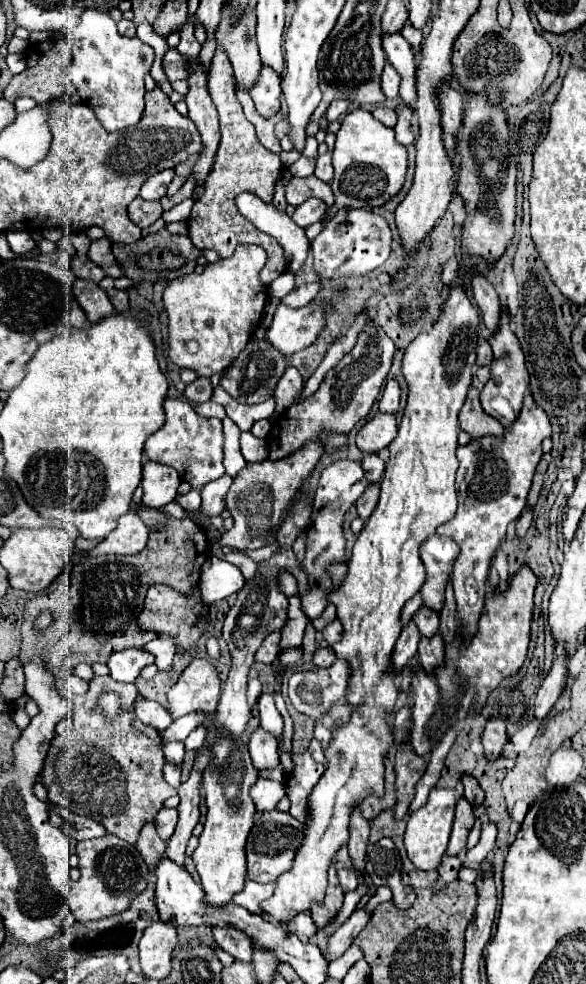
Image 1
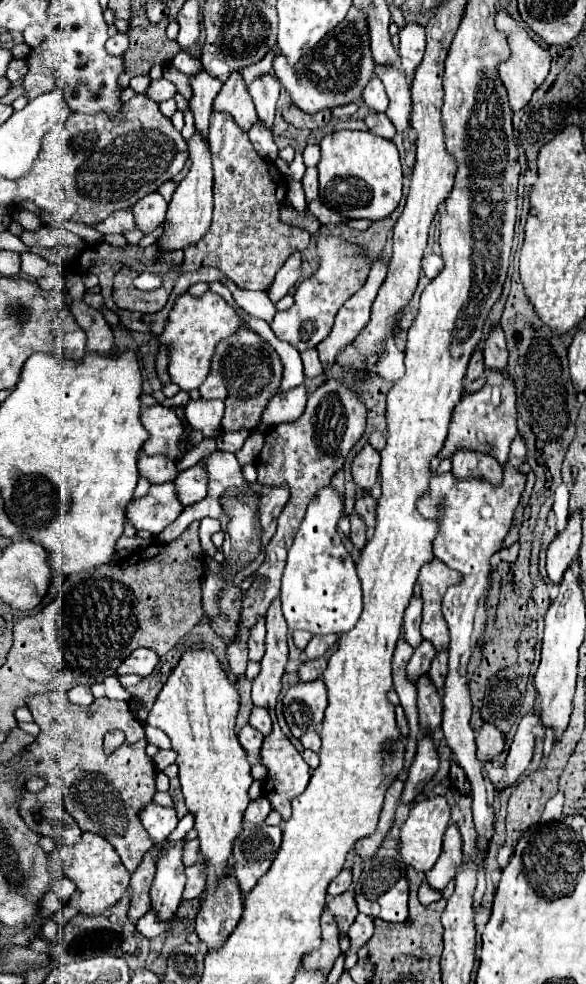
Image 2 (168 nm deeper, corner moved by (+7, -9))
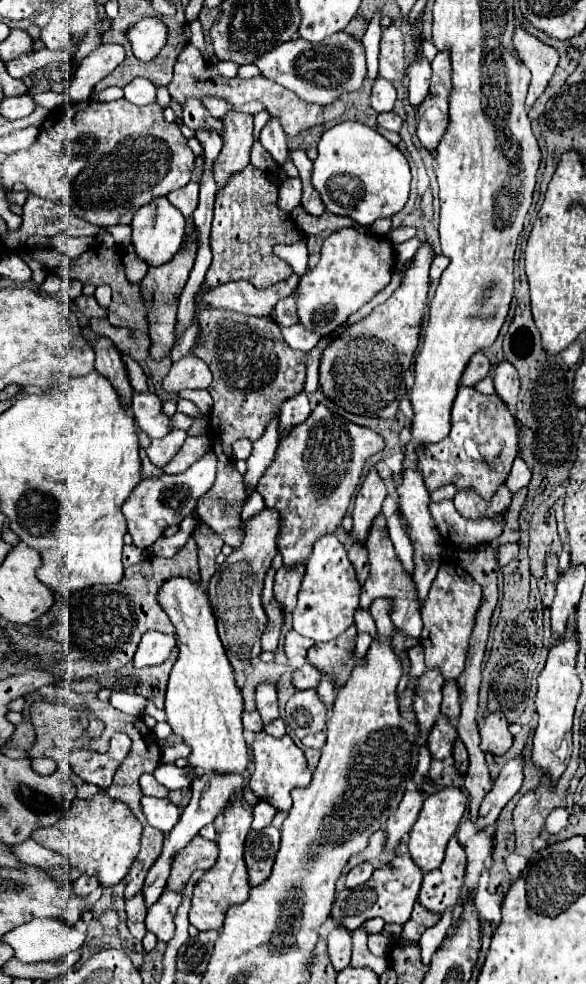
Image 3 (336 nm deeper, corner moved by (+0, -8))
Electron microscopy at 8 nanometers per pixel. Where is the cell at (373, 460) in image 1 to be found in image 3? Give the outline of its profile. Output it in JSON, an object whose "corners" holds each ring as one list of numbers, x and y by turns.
{"corners":[[379,513,377,519,373,519,373,525,371,525,371,529,367,533,367,539,365,539,365,545,367,545,367,551,369,551,371,571,369,571,367,581,361,587,361,605,367,609,373,599,385,597,385,595,389,595,389,599,397,599,397,607,393,609,393,623,395,623,395,627,405,637,419,639,421,629,423,629,423,621,421,621,421,605,417,601,417,589,413,587,411,575,405,573,401,561,397,559,397,553,393,549,389,533,387,533,387,523,385,523,385,515,383,513]]}

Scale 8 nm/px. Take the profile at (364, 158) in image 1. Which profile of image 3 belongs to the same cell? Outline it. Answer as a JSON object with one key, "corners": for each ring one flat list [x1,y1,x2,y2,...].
{"corners":[[343,121,321,135,319,157,313,163,313,185,319,191,327,211,351,217,361,225,371,225,379,217,399,213,409,197,409,163,405,155,375,129]]}

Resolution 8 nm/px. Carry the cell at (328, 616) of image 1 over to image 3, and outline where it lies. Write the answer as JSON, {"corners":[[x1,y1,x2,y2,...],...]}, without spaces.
{"corners":[[291,629,285,637,285,653,287,653,287,657,305,657,313,643,315,643,313,639,303,637,303,635,299,635,297,631]]}

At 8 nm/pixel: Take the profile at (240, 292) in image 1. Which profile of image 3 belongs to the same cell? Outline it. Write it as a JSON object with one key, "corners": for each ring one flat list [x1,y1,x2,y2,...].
{"corners":[[193,349,179,359,163,379,163,389,169,393,179,393,181,389,207,389,209,385,211,371,207,363,193,353]]}

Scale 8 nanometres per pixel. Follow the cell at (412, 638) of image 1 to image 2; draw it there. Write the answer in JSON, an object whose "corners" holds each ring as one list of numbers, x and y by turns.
{"corners":[[412,596,406,612,404,612,404,640,416,648,422,642,420,636,420,620,422,620,422,600,420,596]]}

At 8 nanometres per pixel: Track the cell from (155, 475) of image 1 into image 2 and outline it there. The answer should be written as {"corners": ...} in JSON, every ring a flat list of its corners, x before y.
{"corners":[[142,454,138,458,138,470,152,484,172,482,178,476,174,462,166,460,166,456,146,456,146,454]]}

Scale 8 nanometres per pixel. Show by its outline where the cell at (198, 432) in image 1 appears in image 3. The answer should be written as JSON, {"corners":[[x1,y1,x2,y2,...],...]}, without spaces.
{"corners":[[135,393,131,407,139,429,145,431,151,439,161,439,173,431,171,417,163,413,161,399,155,393]]}

